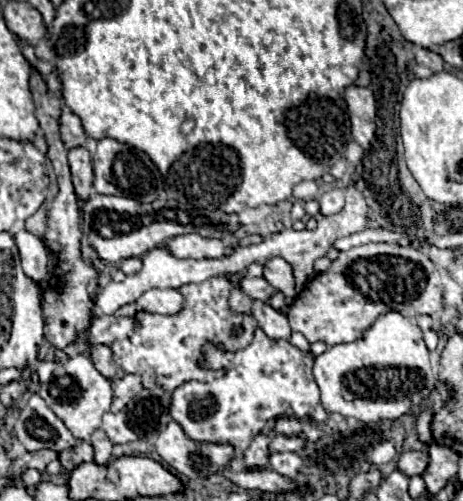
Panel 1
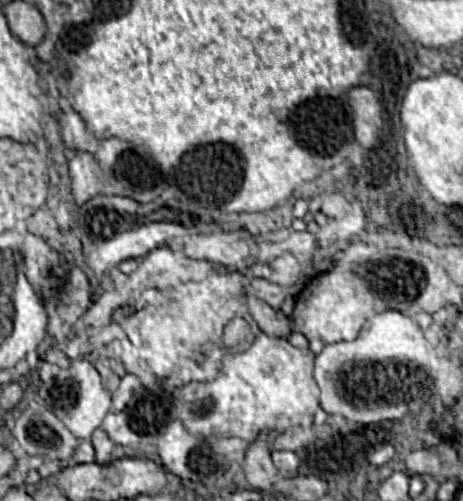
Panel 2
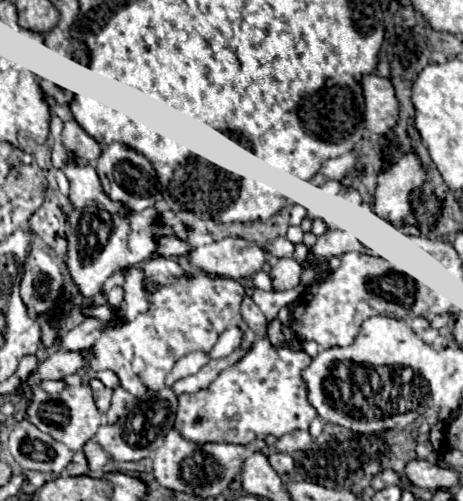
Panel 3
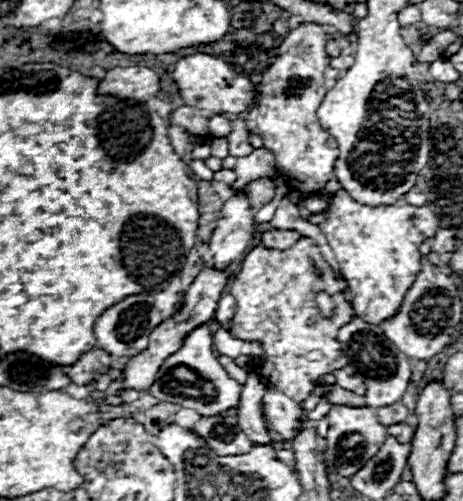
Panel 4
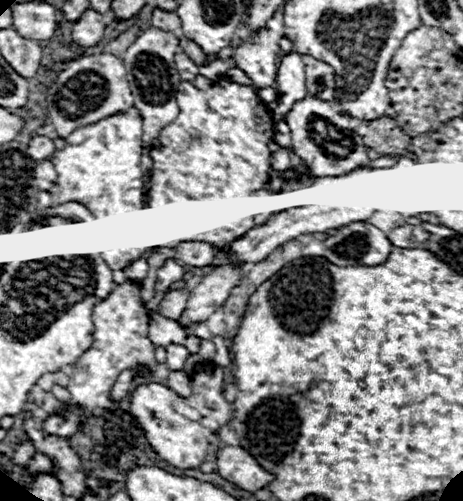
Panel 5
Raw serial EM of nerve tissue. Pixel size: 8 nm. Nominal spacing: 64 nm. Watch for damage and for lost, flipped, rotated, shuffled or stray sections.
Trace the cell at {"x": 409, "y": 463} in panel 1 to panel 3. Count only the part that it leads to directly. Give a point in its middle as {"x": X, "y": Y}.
{"x": 424, "y": 474}

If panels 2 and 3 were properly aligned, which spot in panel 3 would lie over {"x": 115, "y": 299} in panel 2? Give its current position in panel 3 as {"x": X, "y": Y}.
{"x": 107, "y": 312}

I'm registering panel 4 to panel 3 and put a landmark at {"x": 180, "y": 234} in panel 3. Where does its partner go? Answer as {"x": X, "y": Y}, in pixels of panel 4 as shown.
{"x": 196, "y": 289}

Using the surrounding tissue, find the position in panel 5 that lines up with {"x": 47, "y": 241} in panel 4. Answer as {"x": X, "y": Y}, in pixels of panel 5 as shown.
{"x": 390, "y": 349}

